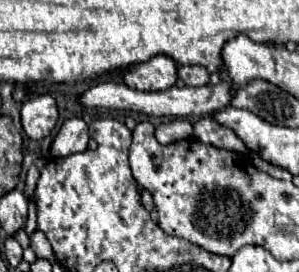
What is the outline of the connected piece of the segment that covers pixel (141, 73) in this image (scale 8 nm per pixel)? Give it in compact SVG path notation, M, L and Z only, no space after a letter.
M157 55L145 63L131 65L123 71L123 81L137 91L165 91L177 81L177 65L165 55Z

